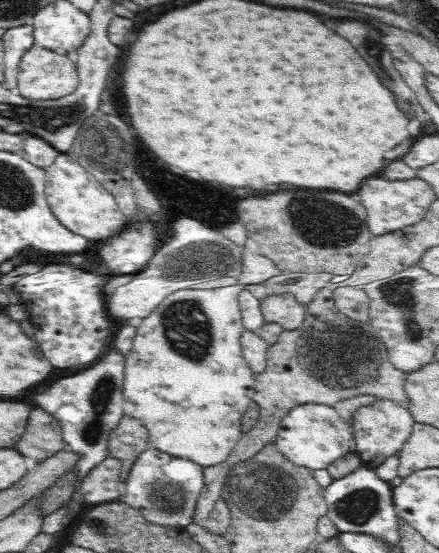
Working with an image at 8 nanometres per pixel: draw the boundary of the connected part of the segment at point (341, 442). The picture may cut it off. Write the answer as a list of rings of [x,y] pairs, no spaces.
[[[304,404],[294,406],[280,419],[274,446],[287,460],[307,470],[326,469],[352,451],[353,431],[333,406]]]

